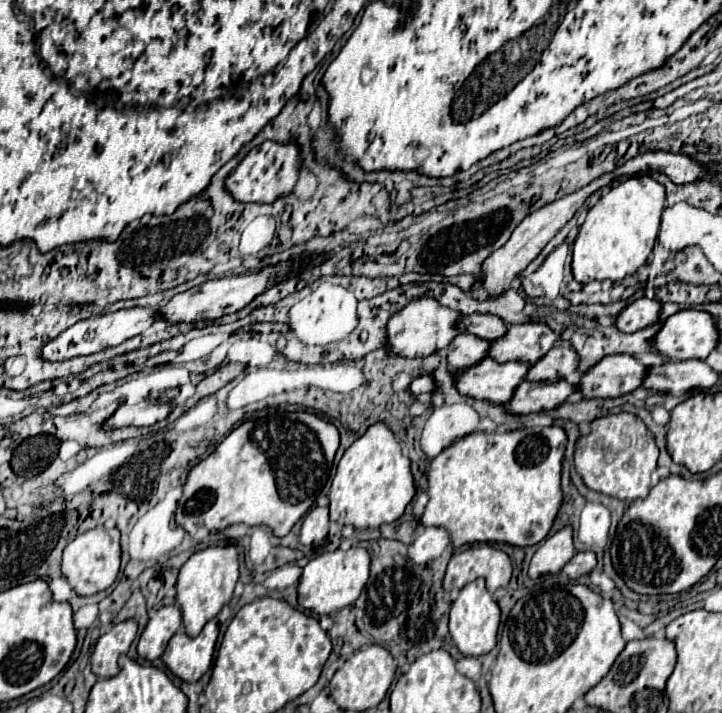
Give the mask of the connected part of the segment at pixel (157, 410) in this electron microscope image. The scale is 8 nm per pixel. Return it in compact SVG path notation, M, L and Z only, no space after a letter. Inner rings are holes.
M144 400L134 406L120 406L110 418L102 422L104 430L116 430L116 428L126 428L126 426L152 426L158 420L164 420L170 414L172 406L162 404L156 406L150 400Z

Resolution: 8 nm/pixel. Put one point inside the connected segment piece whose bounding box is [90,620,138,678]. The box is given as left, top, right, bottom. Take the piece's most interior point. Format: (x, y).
(104, 659)

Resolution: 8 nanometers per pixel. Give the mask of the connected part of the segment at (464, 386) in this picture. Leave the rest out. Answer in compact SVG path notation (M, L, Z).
M486 358L482 360L482 364L474 364L474 368L466 368L466 372L456 374L456 390L468 398L506 404L514 388L526 378L526 372L526 364L498 364L492 358Z

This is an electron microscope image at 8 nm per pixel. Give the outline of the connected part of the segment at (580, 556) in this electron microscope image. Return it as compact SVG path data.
M576 552L572 556L572 560L562 568L572 580L584 576L584 574L590 574L592 568L596 566L596 554L594 552Z

